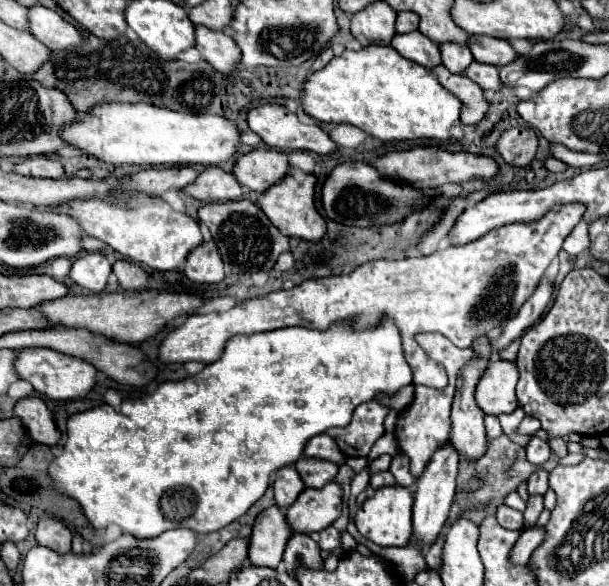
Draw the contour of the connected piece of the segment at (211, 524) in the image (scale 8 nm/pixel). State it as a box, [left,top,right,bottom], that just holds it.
[50,321,412,539]

